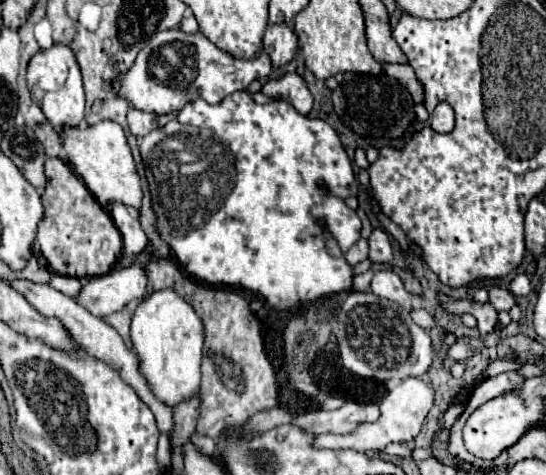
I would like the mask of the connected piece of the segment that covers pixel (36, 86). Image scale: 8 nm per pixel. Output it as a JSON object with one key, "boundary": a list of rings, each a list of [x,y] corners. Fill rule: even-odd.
{"boundary":[[[52,45],[48,51],[38,51],[28,63],[28,87],[32,93],[44,93],[40,99],[40,109],[52,123],[54,131],[60,135],[68,127],[78,127],[84,121],[84,89],[82,75],[74,53],[66,45]]]}

